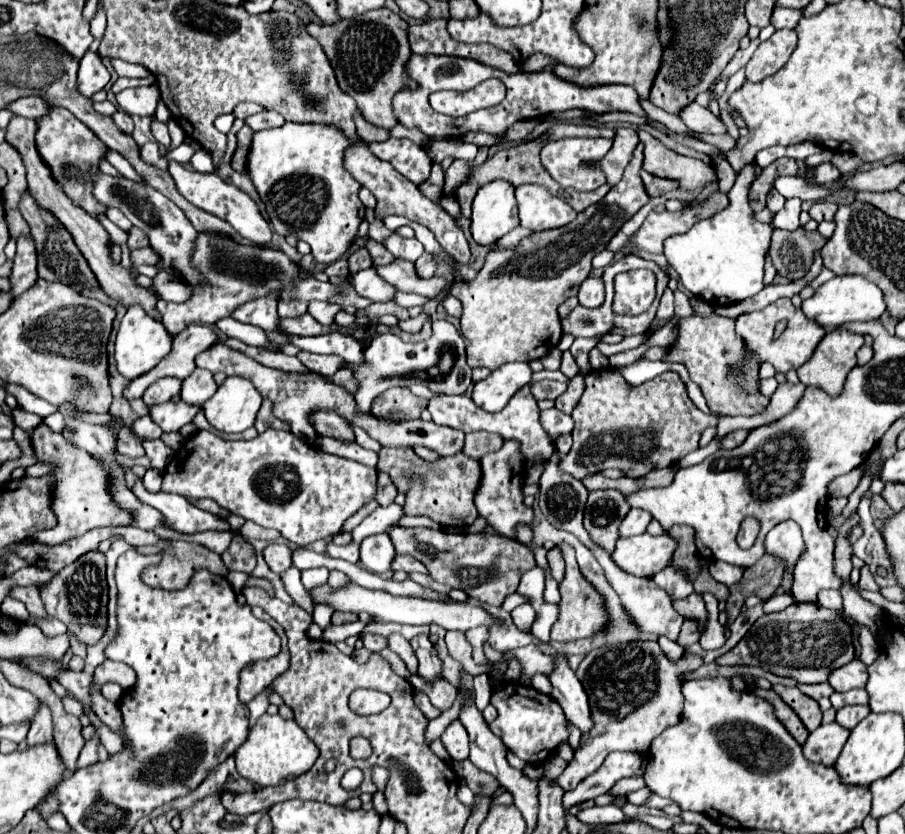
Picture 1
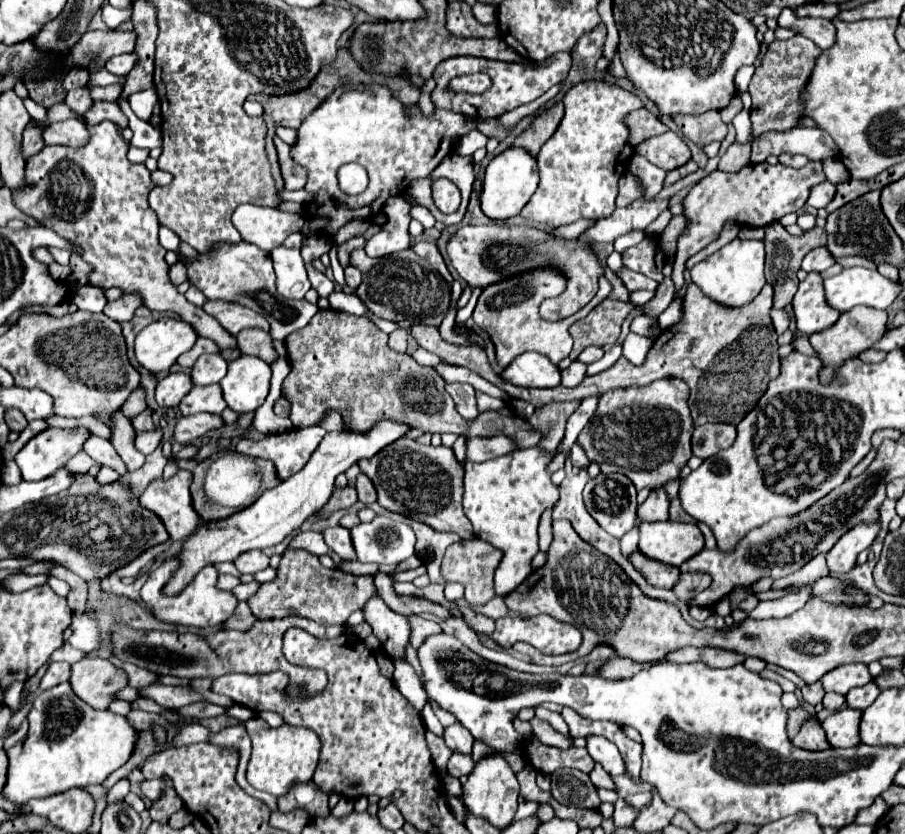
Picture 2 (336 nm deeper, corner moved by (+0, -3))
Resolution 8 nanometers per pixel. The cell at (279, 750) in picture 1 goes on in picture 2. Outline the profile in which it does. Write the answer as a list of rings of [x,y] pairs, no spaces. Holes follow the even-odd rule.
[[[252,717],[244,725],[252,739],[252,757],[246,775],[252,787],[280,797],[288,793],[288,789],[294,783],[306,783],[312,779],[320,755],[320,739],[312,729],[292,727],[292,725],[282,725],[278,729],[272,729],[260,717]]]

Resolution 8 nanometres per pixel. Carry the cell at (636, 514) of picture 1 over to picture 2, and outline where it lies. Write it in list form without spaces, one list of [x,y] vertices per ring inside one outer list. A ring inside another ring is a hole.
[[[664,487],[652,489],[648,499],[638,507],[638,515],[642,521],[666,521],[668,519],[670,497]]]

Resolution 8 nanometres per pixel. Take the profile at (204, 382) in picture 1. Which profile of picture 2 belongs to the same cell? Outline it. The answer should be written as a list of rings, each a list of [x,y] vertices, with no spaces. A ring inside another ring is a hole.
[[[222,353],[200,355],[200,359],[192,367],[192,381],[194,385],[214,385],[226,375],[226,369],[228,361],[222,357]]]

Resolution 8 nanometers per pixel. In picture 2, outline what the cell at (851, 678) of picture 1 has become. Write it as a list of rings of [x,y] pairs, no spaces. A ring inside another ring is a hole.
[[[848,663],[844,667],[836,667],[836,669],[828,671],[828,675],[824,675],[820,679],[820,683],[824,685],[826,691],[846,695],[852,687],[860,687],[860,685],[868,683],[870,679],[872,677],[864,663]]]

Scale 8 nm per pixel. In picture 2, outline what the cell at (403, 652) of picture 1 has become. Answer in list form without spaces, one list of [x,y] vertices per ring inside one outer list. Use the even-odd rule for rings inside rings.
[[[372,595],[364,605],[364,621],[372,627],[384,651],[404,659],[404,647],[410,637],[410,625],[404,615],[394,613],[378,595]]]

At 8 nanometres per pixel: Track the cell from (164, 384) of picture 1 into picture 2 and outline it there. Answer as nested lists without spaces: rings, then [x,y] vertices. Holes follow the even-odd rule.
[[[168,373],[158,381],[156,387],[156,401],[162,407],[176,407],[184,395],[192,389],[192,377],[188,373]]]

